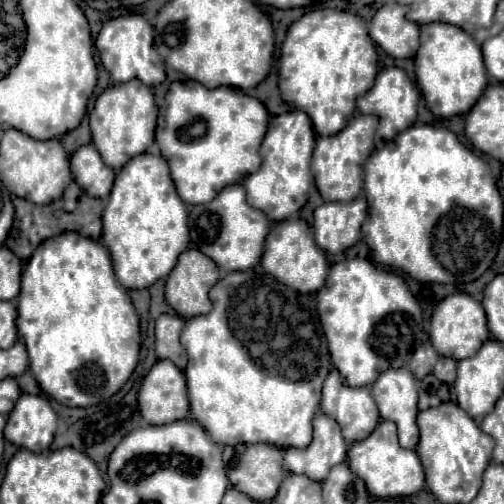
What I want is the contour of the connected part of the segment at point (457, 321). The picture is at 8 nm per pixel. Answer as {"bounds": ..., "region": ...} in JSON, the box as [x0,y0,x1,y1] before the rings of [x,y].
{"bounds":[429,293,489,361],"region":[[[453,293],[453,295],[445,297],[431,315],[429,337],[439,355],[451,357],[455,361],[473,357],[479,351],[479,347],[489,339],[487,319],[485,319],[485,311],[483,311],[481,303],[467,293]]]}

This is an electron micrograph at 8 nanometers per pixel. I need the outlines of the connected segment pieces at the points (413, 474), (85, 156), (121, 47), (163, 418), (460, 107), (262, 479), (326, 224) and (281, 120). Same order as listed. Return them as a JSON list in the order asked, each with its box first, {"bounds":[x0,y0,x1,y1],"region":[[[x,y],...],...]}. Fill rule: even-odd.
[{"bounds":[347,421,425,499],"region":[[[381,421],[369,439],[357,441],[351,445],[347,453],[349,469],[361,477],[367,485],[367,491],[377,499],[391,499],[391,497],[407,497],[421,491],[425,483],[425,471],[415,451],[403,449],[397,443],[397,425],[393,421]]]},{"bounds":[71,143,115,199],"region":[[[93,143],[79,147],[71,155],[71,173],[77,181],[77,185],[89,195],[97,199],[107,199],[115,171],[107,167],[99,155],[99,151],[93,147]]]},{"bounds":[95,15,165,85],"region":[[[121,15],[111,18],[99,31],[95,39],[103,67],[109,71],[115,83],[125,83],[129,79],[141,79],[145,85],[159,85],[165,79],[163,61],[153,45],[153,27],[141,15]]]},{"bounds":[139,359,189,423],"region":[[[169,359],[157,361],[139,389],[139,411],[147,423],[173,423],[189,415],[185,373]]]},{"bounds":[415,23,487,117],"region":[[[447,23],[421,25],[421,47],[415,57],[417,83],[431,113],[437,117],[453,117],[467,113],[487,87],[487,71],[481,47],[463,29]]]},{"bounds":[227,445,283,501],"region":[[[245,445],[235,467],[227,471],[235,489],[255,501],[271,501],[283,481],[283,451],[275,445]]]},{"bounds":[315,195,367,253],"region":[[[361,195],[349,203],[323,203],[315,209],[315,243],[329,253],[341,253],[361,237],[367,199]]]},{"bounds":[245,111,315,221],"region":[[[289,111],[275,115],[259,147],[263,163],[257,173],[245,179],[245,191],[251,207],[263,211],[271,221],[281,221],[299,213],[307,203],[307,191],[313,181],[311,153],[315,147],[315,131],[305,111]]]}]

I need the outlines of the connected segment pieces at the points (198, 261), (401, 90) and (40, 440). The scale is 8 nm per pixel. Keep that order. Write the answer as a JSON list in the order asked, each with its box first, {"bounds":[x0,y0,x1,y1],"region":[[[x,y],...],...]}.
[{"bounds":[165,249,219,317],"region":[[[187,249],[181,253],[181,259],[177,261],[177,265],[173,267],[173,271],[165,281],[165,299],[181,317],[205,315],[211,311],[211,301],[207,293],[217,283],[217,279],[219,279],[219,267],[213,263],[213,259],[209,259],[205,253],[197,249]]]},{"bounds":[357,67,419,141],"region":[[[387,67],[379,71],[375,85],[357,99],[357,109],[365,115],[377,115],[377,135],[383,141],[391,141],[397,133],[401,133],[405,127],[413,125],[417,119],[417,107],[419,107],[419,89],[417,85],[407,77],[407,73],[399,67]]]},{"bounds":[5,393,57,451],"region":[[[23,393],[7,417],[5,439],[29,451],[47,451],[57,429],[57,415],[41,395]]]}]

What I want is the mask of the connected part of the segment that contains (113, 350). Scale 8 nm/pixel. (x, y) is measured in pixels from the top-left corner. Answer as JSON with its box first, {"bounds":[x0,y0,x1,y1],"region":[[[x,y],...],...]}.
{"bounds":[15,233,139,407],"region":[[[61,233],[35,249],[21,273],[15,323],[19,337],[25,341],[29,367],[37,383],[47,395],[67,407],[91,407],[101,399],[115,395],[131,377],[139,359],[139,317],[129,293],[117,283],[107,249],[99,241],[77,233]]]}

